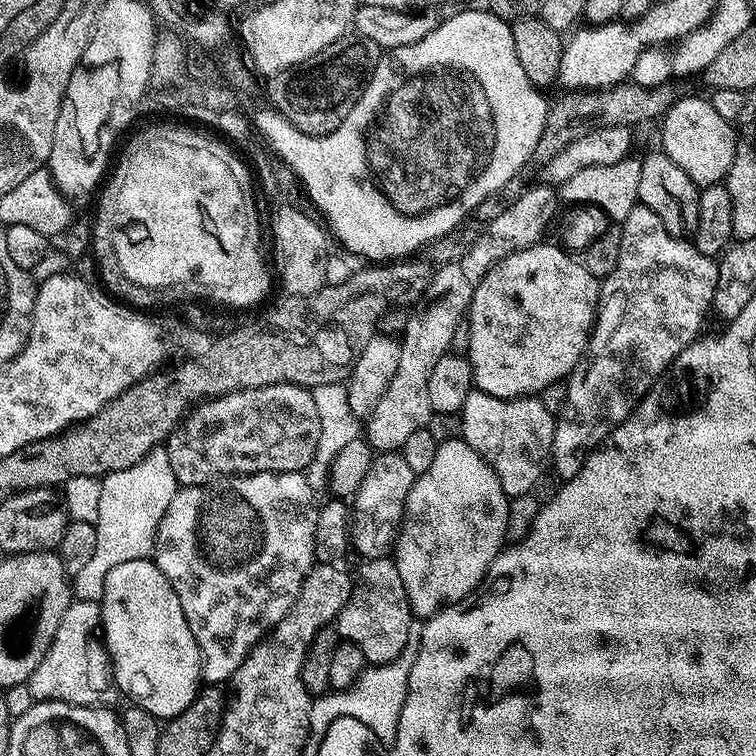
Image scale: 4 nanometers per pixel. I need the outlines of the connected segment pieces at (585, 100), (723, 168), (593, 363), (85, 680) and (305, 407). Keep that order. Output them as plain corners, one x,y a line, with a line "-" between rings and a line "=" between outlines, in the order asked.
621,82
611,88
599,90
583,90
578,94
564,96
561,100
552,100
546,114
546,126
542,130
542,138
538,138
538,146
534,153
535,163
548,164
558,150
566,150
574,138
582,138
586,130
605,128
606,126
626,126
635,129
636,124
644,124
661,115
666,108
664,88
643,88
631,82
=
684,96
681,100
676,100
667,105
663,113
662,121
664,125
660,128
660,140
662,151
666,153
698,186
707,186
709,184
719,184
727,177
730,166
734,162
736,153
737,129
733,121
720,117
714,110
711,99
700,96
=
637,206
634,210
630,210
630,214
626,214
626,218
619,225
618,231
621,238
621,252
618,254
617,265
614,266
613,272
602,280
600,298
596,305
596,318
592,325
592,334
588,338
586,355
578,361
576,368
572,371
572,375
567,377
568,403
558,413
558,419
556,420
556,429
554,430
554,438
552,439
552,450
554,453
554,464
556,460
556,472
560,475
559,479
561,481
573,480
575,478
578,470
582,470
585,455
603,444
608,439
613,428
618,427
623,420
627,420
636,411
637,404
656,385
656,381
661,379
667,373
668,369
672,367
673,362
676,361
676,356
682,354
684,348
689,348
691,344
696,343
698,337
701,335
700,327
704,324
704,315
710,312
712,308
712,299
716,296
716,287
720,281
719,263
713,257
698,251
695,243
689,242
684,238
671,236
666,230
666,226
662,226
662,222
658,222
656,215
646,207
=
73,599
68,605
66,614
62,614
62,622
58,622
58,630
54,634
54,642
50,642
50,650
38,662
34,674
26,681
33,701
61,700
67,704
86,704
96,706
108,692
108,687
113,687
112,657
108,655
108,645
105,644
102,635
102,617
100,604
94,600
=
280,383
262,388
246,388
243,392
229,392
226,396
210,398
193,407
180,421
180,427
168,435
166,447
170,454
170,470
178,473
186,488
194,488
201,483
200,472
215,478
228,478
253,476
259,472
305,471
314,460
320,430
317,407
307,388

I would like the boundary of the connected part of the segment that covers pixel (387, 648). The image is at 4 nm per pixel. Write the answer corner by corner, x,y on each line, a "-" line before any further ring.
383,556
377,560
364,560
361,565
360,577
358,575
355,577
350,598
336,616
334,627
341,641
358,646
358,650
362,652
369,665
381,666
398,658
398,654
406,646
409,636
413,635
414,613
408,604
406,586
402,586
402,574
398,574
395,559

